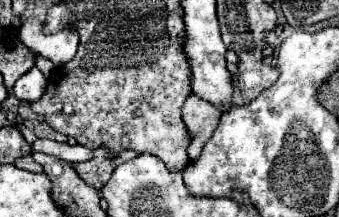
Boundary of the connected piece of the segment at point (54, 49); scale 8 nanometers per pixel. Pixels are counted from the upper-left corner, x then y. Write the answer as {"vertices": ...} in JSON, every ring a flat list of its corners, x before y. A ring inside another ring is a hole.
{"vertices":[[28,17,22,21,18,37,36,55,50,59,54,65,68,63,78,47,78,33,74,29,62,29,54,35,46,35,44,23,38,17]]}

